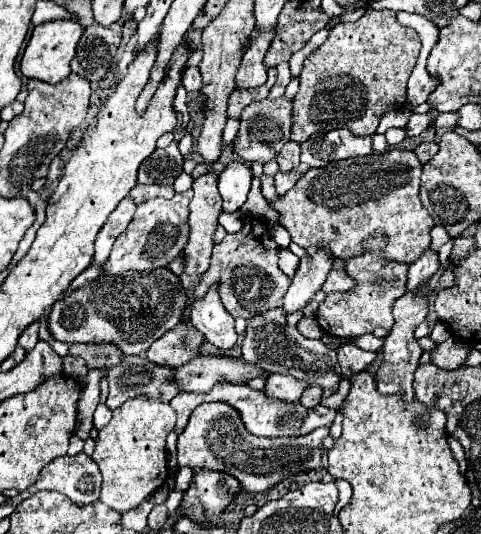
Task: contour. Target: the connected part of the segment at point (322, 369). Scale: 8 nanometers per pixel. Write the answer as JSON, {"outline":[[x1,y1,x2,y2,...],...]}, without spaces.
{"outline":[[272,308,272,312,262,312,260,316,252,316,252,320,246,322,242,358,250,364,256,364,264,372,292,374,294,378,308,380,310,384,320,384,322,388,336,390,340,382,340,378,334,374,336,352,328,350,320,340,310,340,302,336,296,328,290,328,284,308]]}

